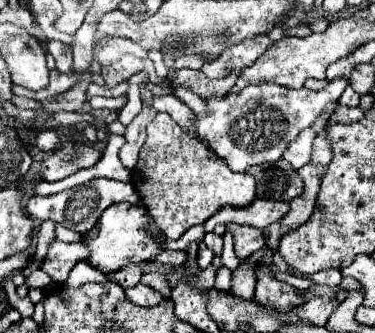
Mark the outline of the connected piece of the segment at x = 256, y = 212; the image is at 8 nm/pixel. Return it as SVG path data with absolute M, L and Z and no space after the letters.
M255 199L247 207L223 207L219 209L211 219L205 221L205 233L211 233L215 225L219 223L239 223L249 225L255 229L265 229L271 223L279 221L289 211L287 201L267 201L267 199Z

